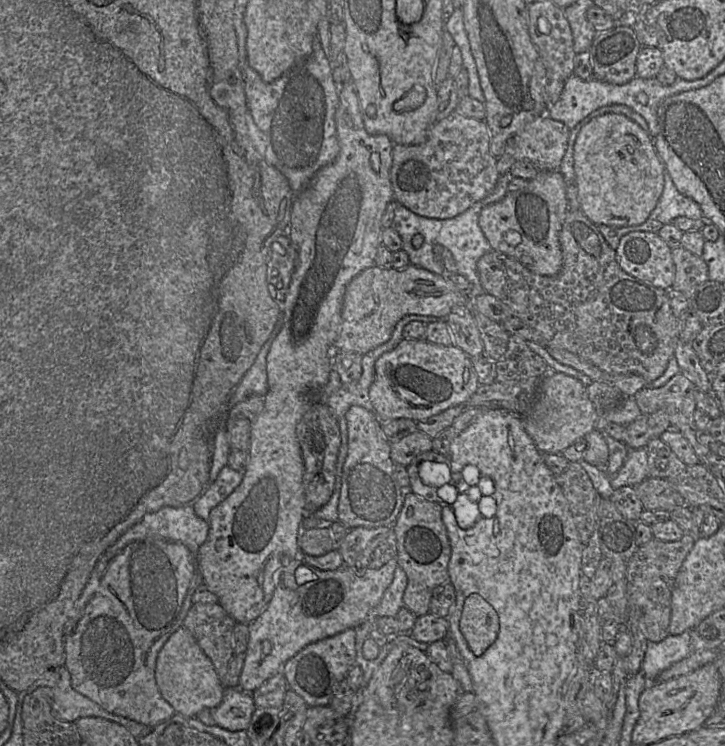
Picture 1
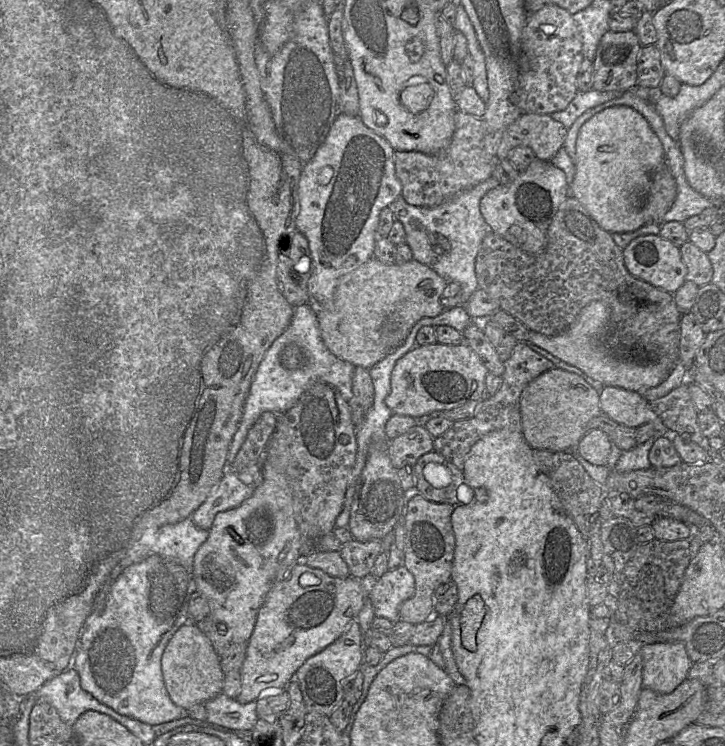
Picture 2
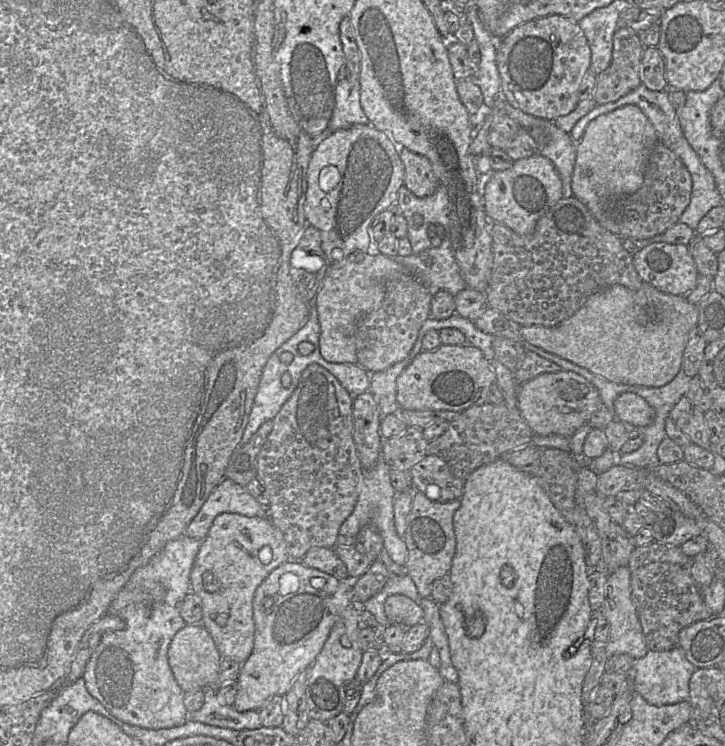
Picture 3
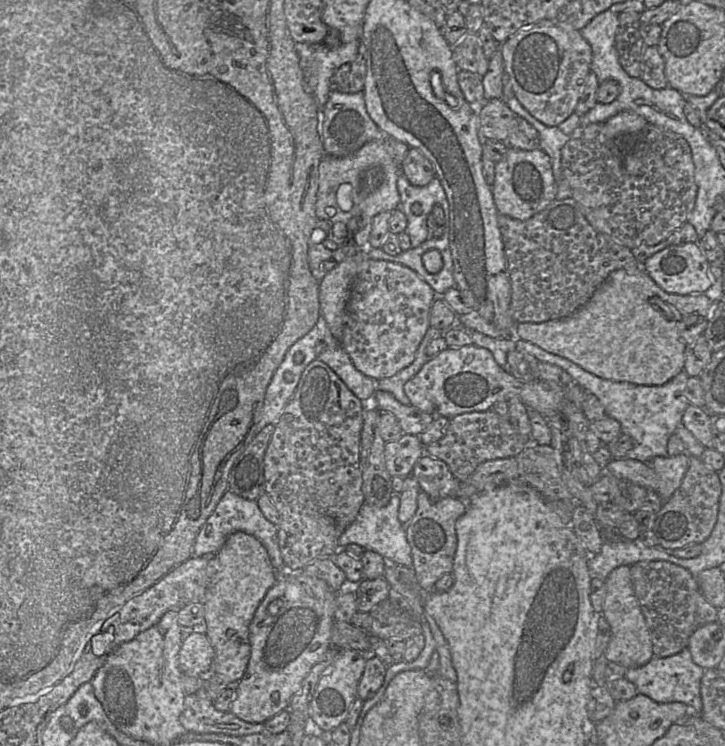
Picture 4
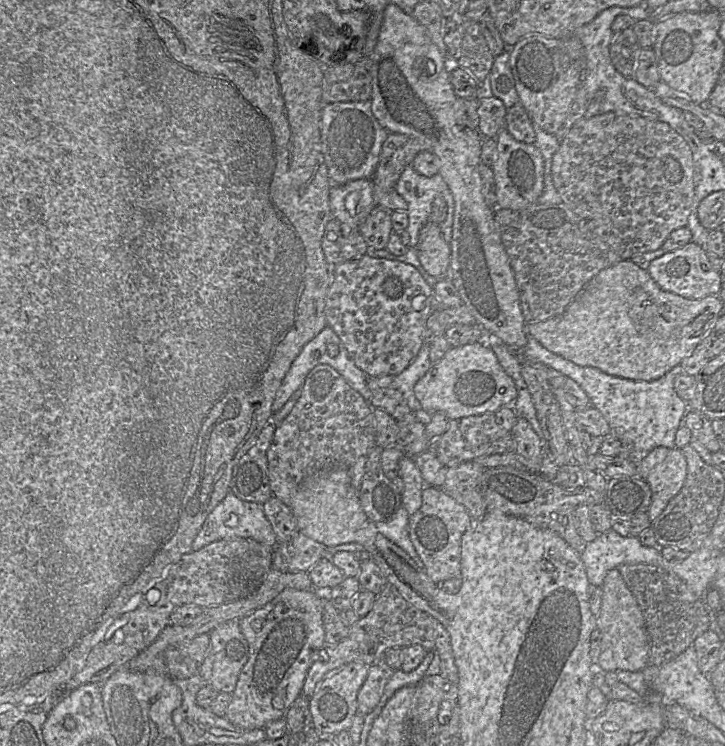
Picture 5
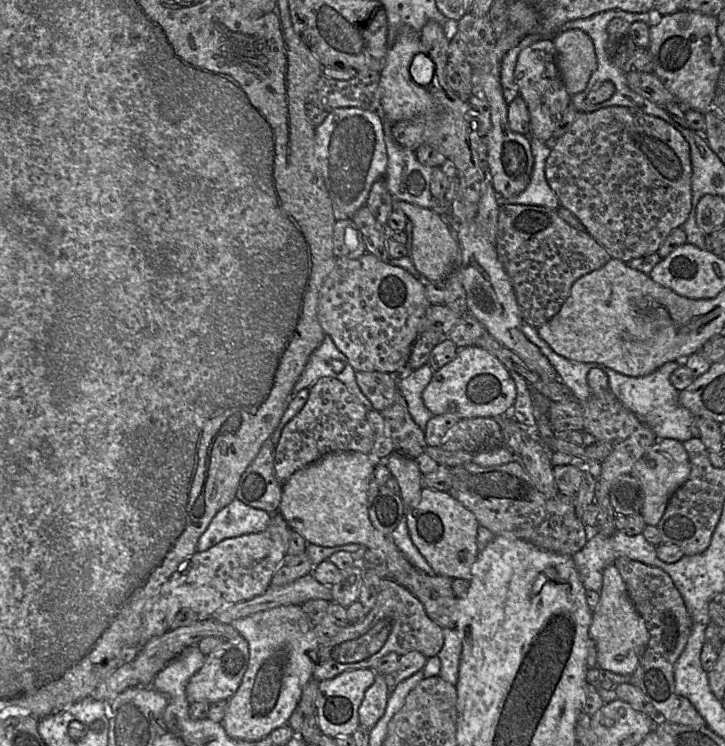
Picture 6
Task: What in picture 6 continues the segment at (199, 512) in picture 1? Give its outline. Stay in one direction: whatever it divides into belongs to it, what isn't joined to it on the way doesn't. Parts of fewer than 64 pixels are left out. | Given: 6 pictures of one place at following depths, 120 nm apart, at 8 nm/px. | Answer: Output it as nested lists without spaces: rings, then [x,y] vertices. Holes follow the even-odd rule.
[[[235,498],[213,517],[200,536],[196,550],[203,552],[222,540],[262,532],[268,527],[270,518],[268,512],[250,507]]]

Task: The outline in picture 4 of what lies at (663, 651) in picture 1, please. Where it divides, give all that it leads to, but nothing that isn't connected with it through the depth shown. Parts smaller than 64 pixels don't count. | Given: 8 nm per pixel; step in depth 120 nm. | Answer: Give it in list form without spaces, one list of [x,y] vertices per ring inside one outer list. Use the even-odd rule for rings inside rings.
[[[688,648],[669,657],[653,657],[648,663],[638,668],[628,668],[625,678],[633,683],[640,694],[657,703],[681,702],[688,705],[691,712],[700,714],[703,703],[700,686],[705,669],[697,665]]]

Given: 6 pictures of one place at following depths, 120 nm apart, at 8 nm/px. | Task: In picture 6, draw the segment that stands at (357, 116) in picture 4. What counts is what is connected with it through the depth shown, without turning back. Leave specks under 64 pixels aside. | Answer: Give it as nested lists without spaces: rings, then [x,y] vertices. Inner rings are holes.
[[[355,107],[336,108],[315,127],[317,157],[328,194],[338,218],[351,216],[367,202],[374,182],[385,178],[388,156],[384,139],[384,117]]]

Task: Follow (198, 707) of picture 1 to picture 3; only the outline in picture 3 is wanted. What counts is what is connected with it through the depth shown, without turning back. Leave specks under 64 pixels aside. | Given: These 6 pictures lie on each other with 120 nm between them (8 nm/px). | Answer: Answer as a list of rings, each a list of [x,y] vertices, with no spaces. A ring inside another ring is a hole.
[[[186,624],[174,636],[168,649],[170,668],[184,693],[213,687],[219,674],[221,658],[210,633],[202,625]]]

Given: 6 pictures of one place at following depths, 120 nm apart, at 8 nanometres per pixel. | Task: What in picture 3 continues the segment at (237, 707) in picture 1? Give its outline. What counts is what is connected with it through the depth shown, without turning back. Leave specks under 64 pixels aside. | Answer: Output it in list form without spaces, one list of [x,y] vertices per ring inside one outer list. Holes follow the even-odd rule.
[[[205,687],[203,690],[204,704],[198,711],[189,713],[189,719],[232,730],[255,730],[262,726],[257,710],[238,712],[233,705],[219,702],[218,690],[214,687]]]

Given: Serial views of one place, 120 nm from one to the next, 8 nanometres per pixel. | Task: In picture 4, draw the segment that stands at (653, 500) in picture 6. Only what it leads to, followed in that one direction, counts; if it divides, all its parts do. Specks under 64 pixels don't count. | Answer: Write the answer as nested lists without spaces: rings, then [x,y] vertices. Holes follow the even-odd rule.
[[[688,453],[676,456],[657,456],[648,462],[659,477],[657,492],[663,502],[670,499],[681,485],[689,467],[690,456],[692,455]]]

